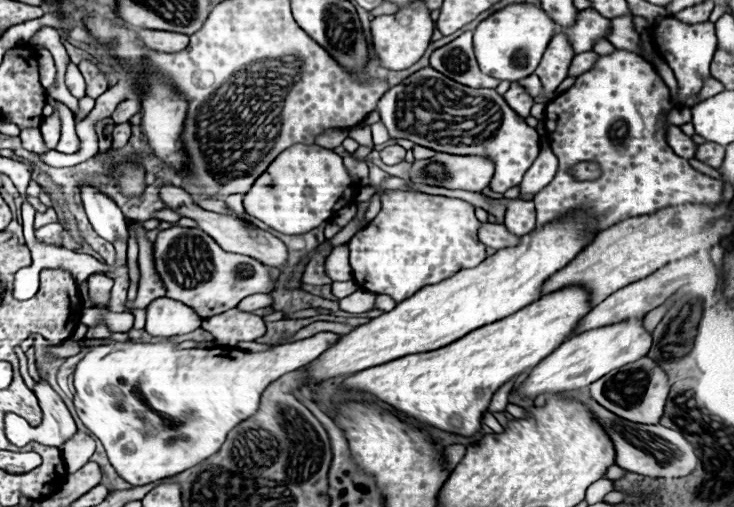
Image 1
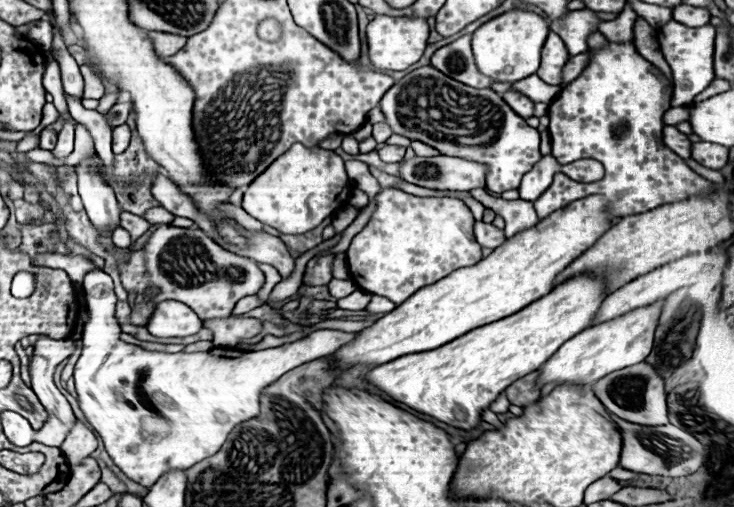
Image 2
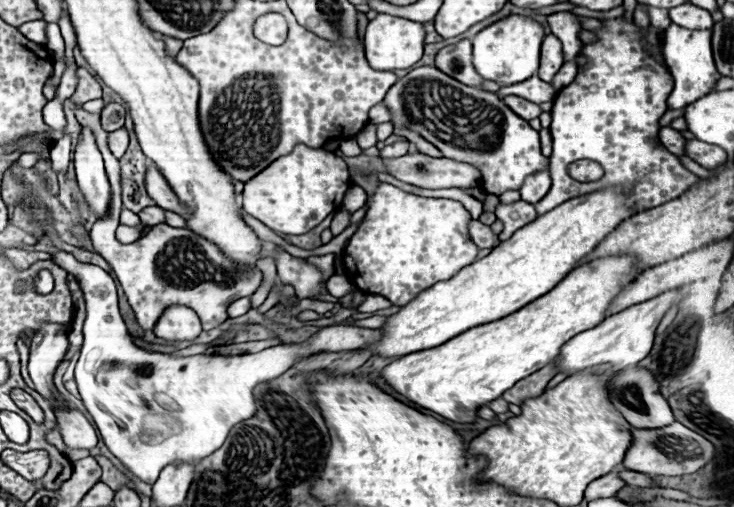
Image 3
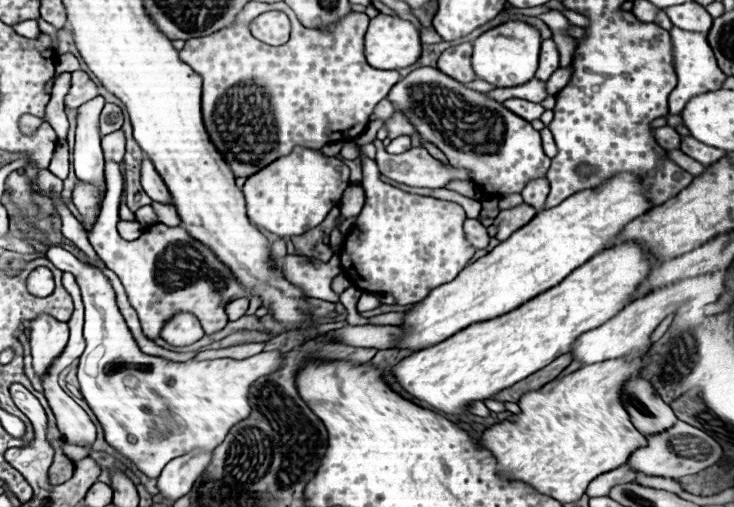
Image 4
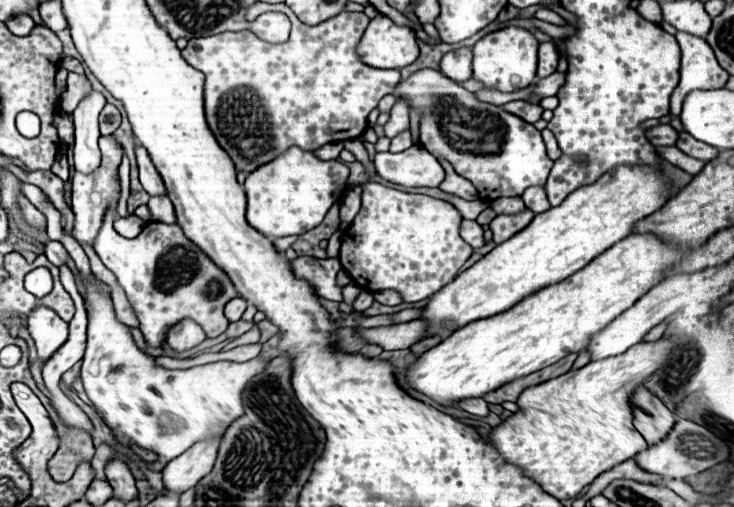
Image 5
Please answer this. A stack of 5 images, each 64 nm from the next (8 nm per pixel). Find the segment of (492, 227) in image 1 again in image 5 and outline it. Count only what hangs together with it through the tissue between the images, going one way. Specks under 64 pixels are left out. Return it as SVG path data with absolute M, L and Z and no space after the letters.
M462 220L460 234L472 248L482 248L486 244L484 242L484 228L476 220Z

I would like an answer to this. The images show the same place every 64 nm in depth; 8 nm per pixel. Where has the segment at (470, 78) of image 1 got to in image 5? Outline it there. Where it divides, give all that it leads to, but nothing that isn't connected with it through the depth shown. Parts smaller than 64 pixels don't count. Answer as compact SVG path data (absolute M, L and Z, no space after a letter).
M458 48L454 52L446 52L440 60L440 72L456 82L466 82L472 78L472 50Z

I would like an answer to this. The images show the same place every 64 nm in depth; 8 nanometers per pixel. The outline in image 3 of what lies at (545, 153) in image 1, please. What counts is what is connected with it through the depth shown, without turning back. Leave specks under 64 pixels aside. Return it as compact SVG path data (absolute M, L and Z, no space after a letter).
M544 168L540 172L534 172L532 176L528 176L520 188L520 196L524 202L530 202L530 204L536 204L540 202L546 192L550 190L550 170Z

